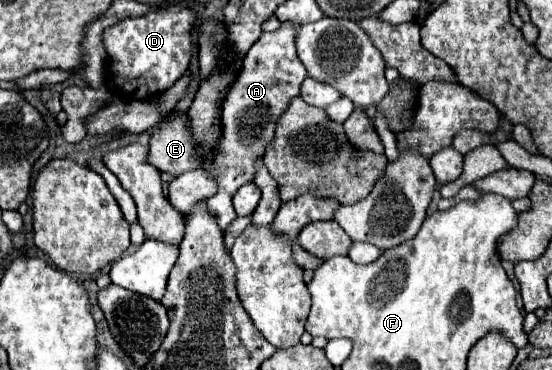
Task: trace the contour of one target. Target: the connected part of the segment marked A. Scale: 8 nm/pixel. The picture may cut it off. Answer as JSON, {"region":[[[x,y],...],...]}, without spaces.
{"region":[[[284,20],[280,22],[278,30],[264,32],[260,40],[244,56],[244,66],[224,100],[224,134],[220,138],[220,148],[216,152],[218,168],[214,170],[214,176],[218,180],[218,192],[206,200],[208,212],[214,216],[216,224],[222,230],[226,230],[232,224],[232,220],[236,220],[236,212],[232,208],[232,194],[254,178],[254,160],[264,154],[264,148],[274,138],[276,118],[282,114],[288,102],[300,94],[300,84],[308,76],[306,68],[296,56],[296,28],[296,24],[288,24],[288,20]]]}

